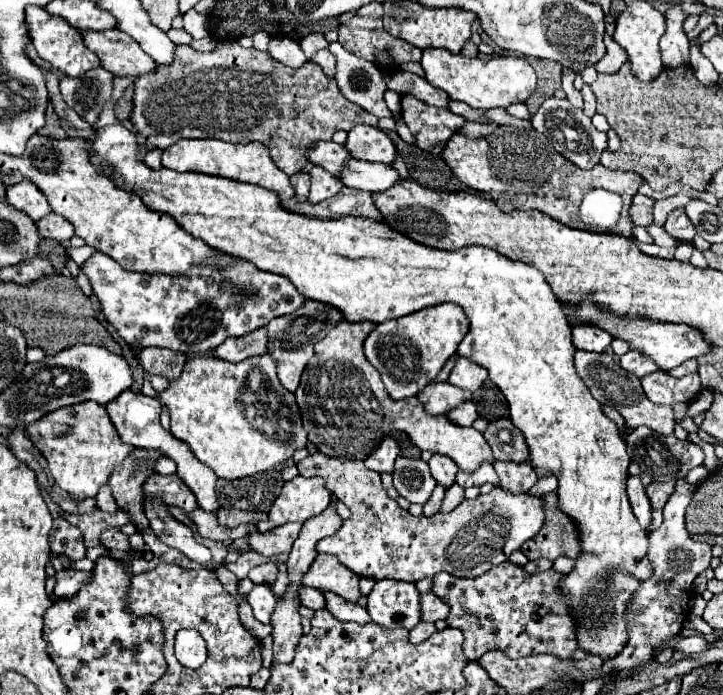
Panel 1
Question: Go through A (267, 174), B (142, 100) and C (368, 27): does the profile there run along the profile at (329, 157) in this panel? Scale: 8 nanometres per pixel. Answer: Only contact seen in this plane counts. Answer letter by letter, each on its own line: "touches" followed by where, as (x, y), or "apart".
A: apart
B: touches (310, 145)
C: apart

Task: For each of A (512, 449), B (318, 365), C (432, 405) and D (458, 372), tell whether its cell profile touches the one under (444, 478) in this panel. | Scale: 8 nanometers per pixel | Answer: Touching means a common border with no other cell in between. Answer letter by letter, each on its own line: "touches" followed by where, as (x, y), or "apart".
A: apart
B: touches (448, 457)
C: apart
D: apart

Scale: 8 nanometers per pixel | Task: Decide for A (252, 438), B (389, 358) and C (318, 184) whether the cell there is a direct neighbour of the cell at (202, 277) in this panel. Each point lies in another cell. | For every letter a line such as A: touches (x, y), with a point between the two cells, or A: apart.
A: touches (195, 354)
B: apart
C: apart

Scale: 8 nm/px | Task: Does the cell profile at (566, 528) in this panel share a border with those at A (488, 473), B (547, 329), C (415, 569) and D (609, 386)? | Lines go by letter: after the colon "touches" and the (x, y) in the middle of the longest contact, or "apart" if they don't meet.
A: apart
B: touches (570, 522)
C: touches (541, 524)
D: apart

